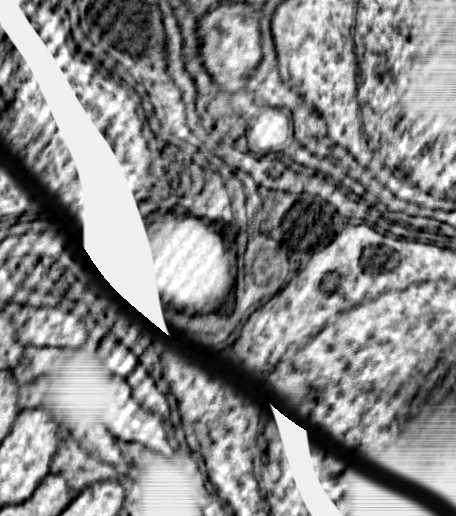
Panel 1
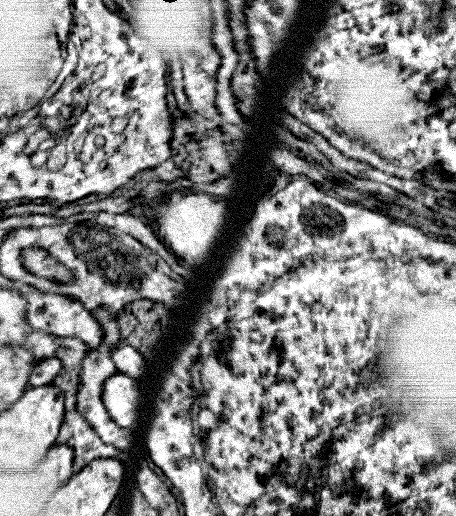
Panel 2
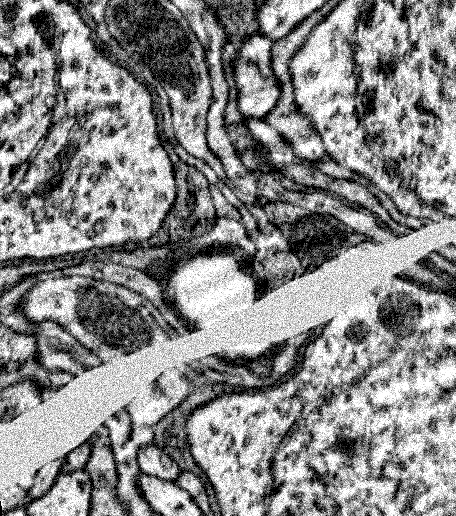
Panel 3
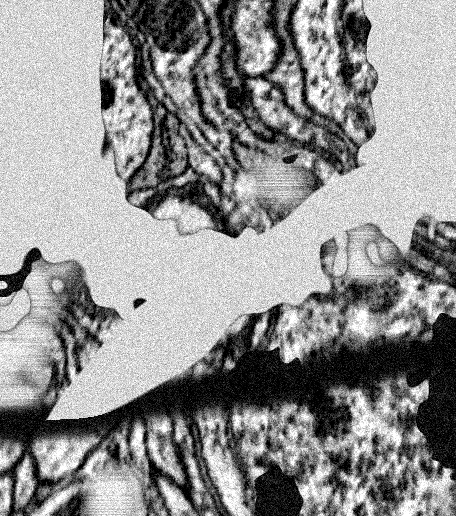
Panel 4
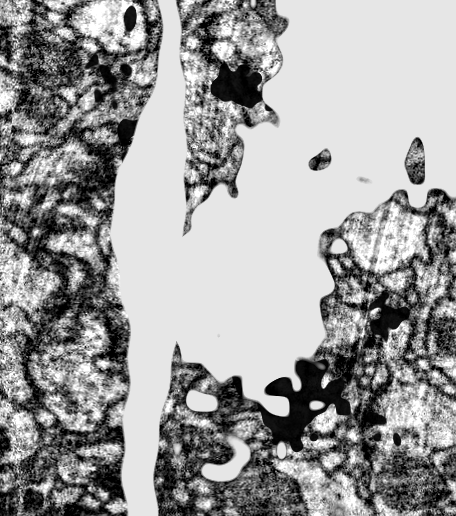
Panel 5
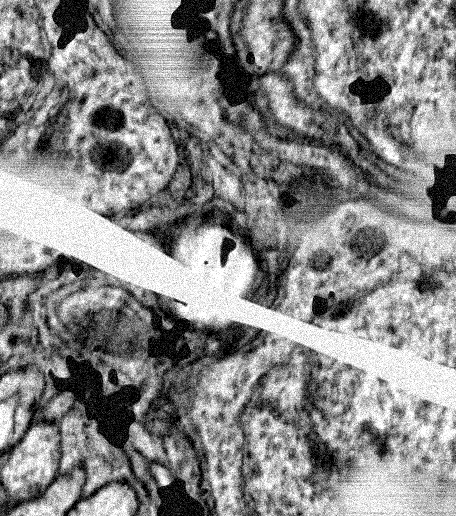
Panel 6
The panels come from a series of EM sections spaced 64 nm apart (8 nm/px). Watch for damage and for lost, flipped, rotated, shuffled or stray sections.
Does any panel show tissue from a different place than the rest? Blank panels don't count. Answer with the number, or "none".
5

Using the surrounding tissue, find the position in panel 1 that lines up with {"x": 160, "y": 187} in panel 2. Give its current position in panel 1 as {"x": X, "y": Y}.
{"x": 156, "y": 217}

